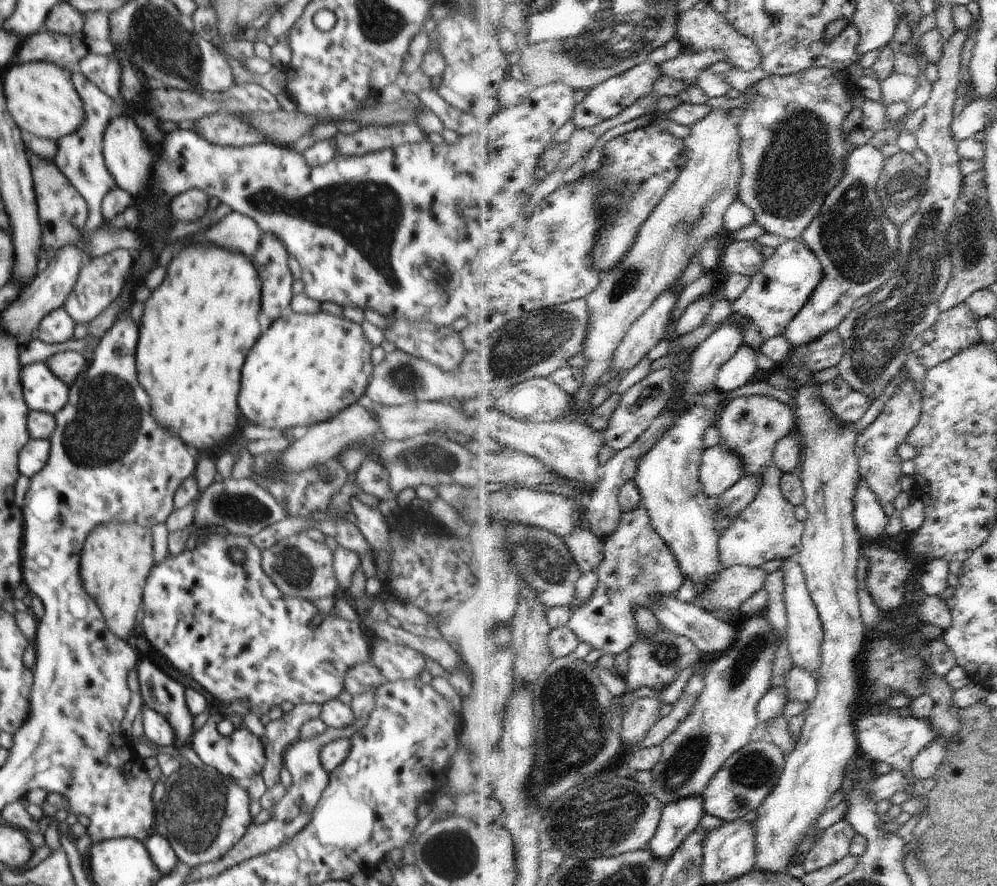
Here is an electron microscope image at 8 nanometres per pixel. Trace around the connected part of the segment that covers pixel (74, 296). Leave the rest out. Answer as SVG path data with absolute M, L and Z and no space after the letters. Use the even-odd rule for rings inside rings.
M119 248L95 259L84 260L84 266L80 268L78 280L63 304L64 310L76 324L92 322L120 296L129 270L132 268L133 258L128 249Z

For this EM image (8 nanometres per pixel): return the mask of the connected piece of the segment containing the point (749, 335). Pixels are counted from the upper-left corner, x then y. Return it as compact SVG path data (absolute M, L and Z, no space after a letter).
M804 239L783 240L764 268L752 277L745 292L735 300L734 313L750 320L746 326L742 326L746 338L744 344L762 350L768 340L787 334L790 323L804 310L824 278L822 260L810 246L804 244Z

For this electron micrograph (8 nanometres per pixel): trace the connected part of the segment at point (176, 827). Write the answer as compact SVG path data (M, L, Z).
M181 764L181 768L176 770L171 776L164 777L162 784L165 788L164 798L160 804L155 806L154 811L154 830L159 835L165 836L178 860L190 868L198 868L199 864L210 864L222 858L233 846L236 846L242 836L246 834L248 827L253 822L250 816L250 795L244 790L235 779L218 774L218 771L211 766L198 766Z

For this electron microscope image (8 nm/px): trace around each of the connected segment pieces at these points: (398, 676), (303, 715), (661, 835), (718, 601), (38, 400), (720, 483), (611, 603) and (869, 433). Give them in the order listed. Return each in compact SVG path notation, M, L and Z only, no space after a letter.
M373 638L371 662L384 681L417 680L426 671L426 656L401 644Z
M298 704L283 708L266 724L268 746L265 746L266 764L260 773L266 789L270 790L281 782L280 771L283 767L283 753L290 744L299 740L301 727L305 722L318 719L322 704Z
M690 796L680 802L674 802L665 807L665 814L662 817L657 835L652 843L649 844L648 850L653 850L654 854L662 860L672 860L674 853L696 832L704 820L704 796Z
M761 567L725 568L720 572L720 578L710 584L708 592L697 596L694 602L719 619L732 620L742 614L742 604L764 588L768 576L770 573Z
M34 362L34 364L22 366L20 378L24 388L24 400L29 410L54 415L66 404L69 385L54 376L47 363Z
M725 444L711 448L704 456L702 464L702 482L704 492L711 501L720 498L730 488L734 488L740 480L744 479L746 468L740 454L730 450Z
M640 504L636 510L623 514L622 524L618 527L616 534L606 542L605 560L597 569L600 574L600 584L598 590L592 596L592 600L586 606L579 606L573 609L572 620L569 622L570 628L582 638L583 642L592 644L594 649L602 651L604 654L621 654L629 651L638 640L638 622L636 620L636 610L647 605L652 598L670 596L686 584L686 574L680 568L678 558L666 544L666 540L656 532L652 518L646 505Z
M908 378L900 392L887 402L877 419L867 428L862 430L857 440L857 454L861 461L862 478L868 486L878 494L882 506L888 516L895 516L898 497L902 494L902 458L898 448L908 442L908 436L918 428L922 422L922 392L916 388L916 380Z

